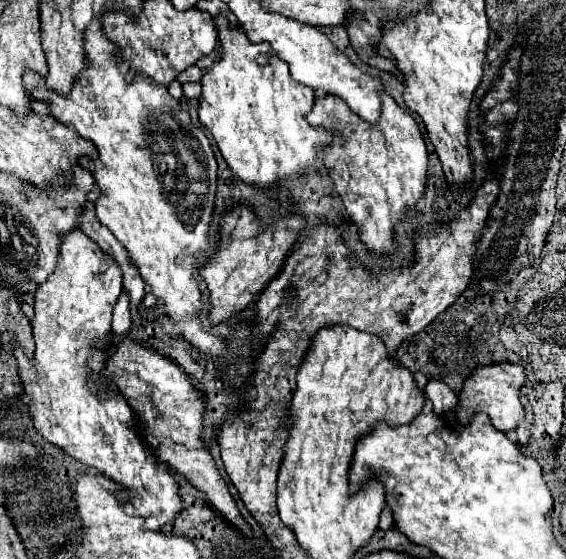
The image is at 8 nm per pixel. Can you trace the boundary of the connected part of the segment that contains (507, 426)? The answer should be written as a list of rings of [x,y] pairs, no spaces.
[[[501,363],[493,367],[481,367],[471,375],[471,379],[463,385],[463,391],[459,395],[459,405],[455,409],[457,419],[465,425],[469,423],[471,415],[475,413],[485,413],[493,421],[495,429],[507,433],[511,429],[517,429],[517,425],[525,417],[525,409],[519,401],[519,389],[525,385],[525,369],[521,365],[511,365],[511,363]]]

